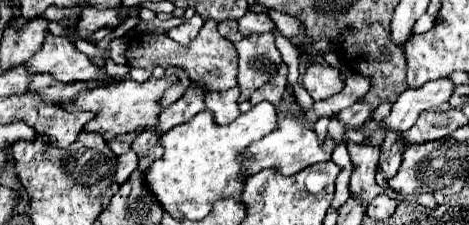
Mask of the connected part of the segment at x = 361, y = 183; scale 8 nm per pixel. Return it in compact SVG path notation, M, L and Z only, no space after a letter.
M348 143L348 153L354 163L354 173L350 179L350 195L354 199L358 199L364 205L368 205L374 197L380 194L386 194L398 202L404 200L391 188L382 188L376 183L376 163L378 163L380 149Z

